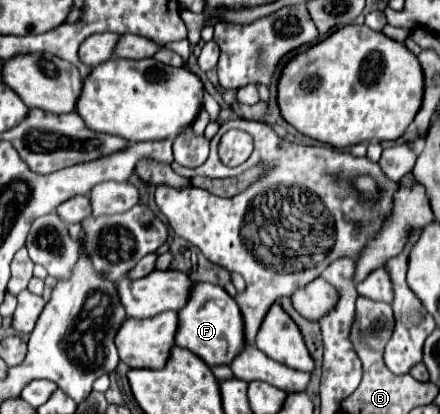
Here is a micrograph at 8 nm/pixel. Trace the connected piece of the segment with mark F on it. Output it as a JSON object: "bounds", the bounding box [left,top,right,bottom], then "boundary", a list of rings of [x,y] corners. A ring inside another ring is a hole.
{"bounds":[175,282,243,366],"boundary":[[[197,282],[191,286],[187,304],[177,312],[179,314],[179,328],[175,334],[175,344],[181,348],[191,350],[207,366],[231,364],[231,360],[243,350],[243,320],[237,308],[237,302],[215,284]]]}

